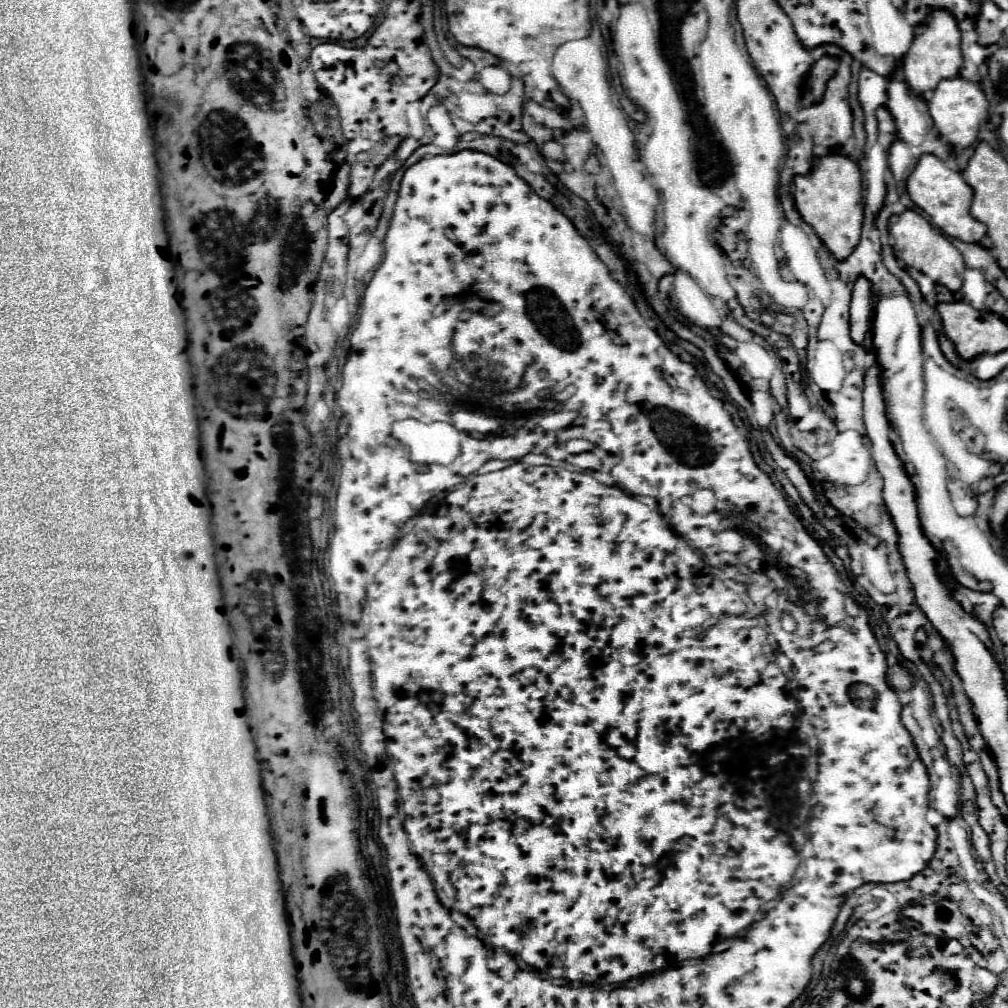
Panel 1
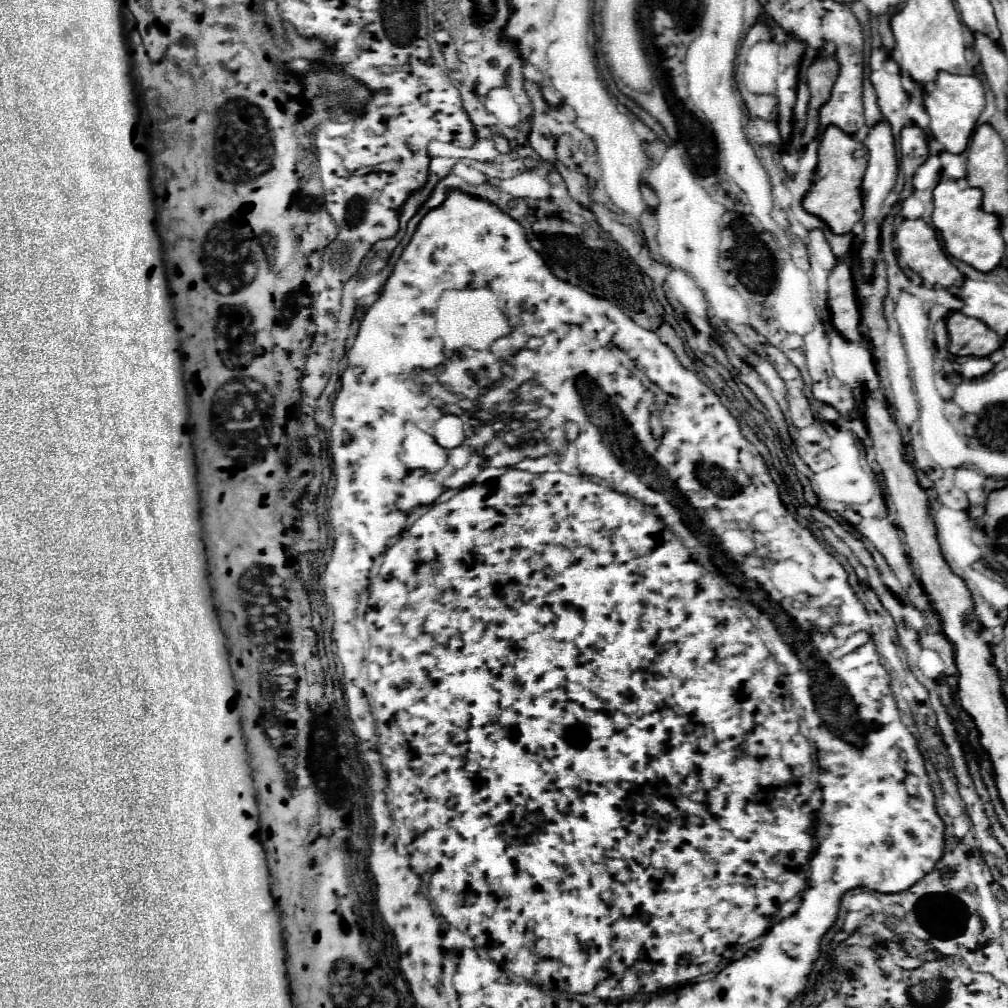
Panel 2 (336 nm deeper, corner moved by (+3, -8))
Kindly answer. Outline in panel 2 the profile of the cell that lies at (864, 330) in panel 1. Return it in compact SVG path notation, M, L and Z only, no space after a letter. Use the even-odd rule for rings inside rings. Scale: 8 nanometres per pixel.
M877 122L873 126L869 126L869 134L865 138L865 146L869 148L869 164L867 164L867 172L863 178L863 238L861 238L861 252L859 252L859 274L863 278L869 278L873 272L873 264L879 258L879 210L883 206L885 196L891 192L891 188L895 186L895 178L897 178L897 156L895 156L895 138L893 138L893 130L889 126L889 122Z

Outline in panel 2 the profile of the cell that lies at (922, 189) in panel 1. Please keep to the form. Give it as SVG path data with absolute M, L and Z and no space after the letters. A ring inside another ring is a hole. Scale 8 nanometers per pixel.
M943 180L933 190L935 196L935 212L933 224L939 230L945 250L973 266L979 272L993 272L1001 266L1005 256L1005 242L1001 236L1001 218L995 214L985 214L981 208L981 190L979 188L961 188L955 180Z

